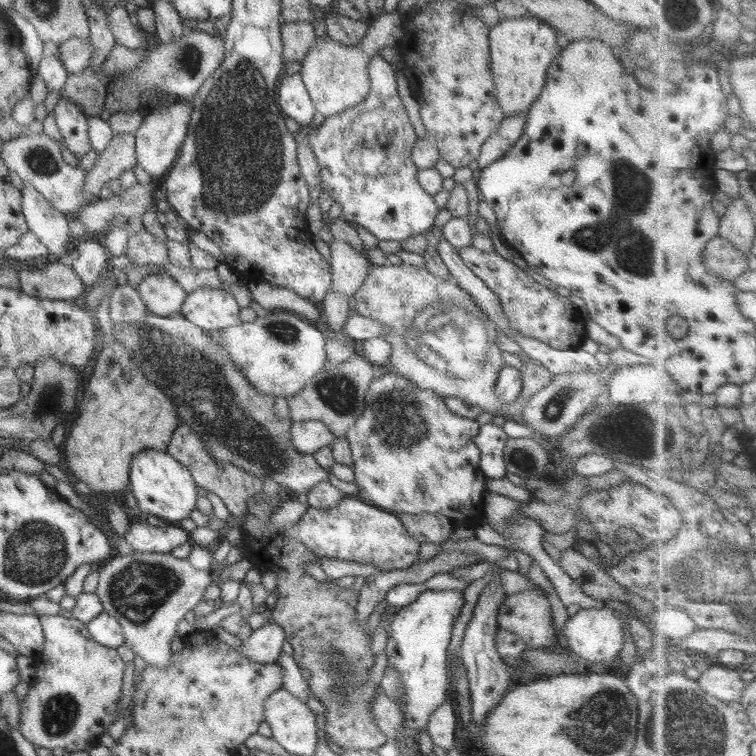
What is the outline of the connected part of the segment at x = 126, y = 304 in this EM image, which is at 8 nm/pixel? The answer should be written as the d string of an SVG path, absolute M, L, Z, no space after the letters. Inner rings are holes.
M129 283L114 288L109 298L109 309L115 324L141 321L141 318L148 313L136 287Z

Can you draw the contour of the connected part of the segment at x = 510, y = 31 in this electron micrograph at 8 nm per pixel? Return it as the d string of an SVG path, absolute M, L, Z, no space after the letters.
M532 16L504 18L490 28L489 67L496 84L496 101L506 117L528 113L532 102L536 102L546 85L547 70L561 53L558 35L549 24Z

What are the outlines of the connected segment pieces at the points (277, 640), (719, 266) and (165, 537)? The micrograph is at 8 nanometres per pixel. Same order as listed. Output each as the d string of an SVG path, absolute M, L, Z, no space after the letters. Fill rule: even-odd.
M266 623L258 630L253 630L253 634L246 641L242 641L242 648L237 649L254 662L272 664L278 661L284 642L284 630L275 623Z
M719 236L709 242L705 255L711 269L726 280L735 281L750 270L750 256L732 241Z
M134 520L124 536L135 553L170 554L177 546L190 541L188 531L179 524L167 521L162 521L159 526L152 526Z

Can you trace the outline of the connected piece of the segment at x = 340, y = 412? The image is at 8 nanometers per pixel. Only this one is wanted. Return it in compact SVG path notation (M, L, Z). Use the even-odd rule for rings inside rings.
M358 355L342 362L336 368L323 368L308 384L303 391L289 396L287 399L290 410L289 419L293 422L300 420L315 420L323 422L330 427L336 438L344 437L348 429L352 429L355 420L364 410L364 395L374 378L378 378L382 368L372 365L364 357Z

